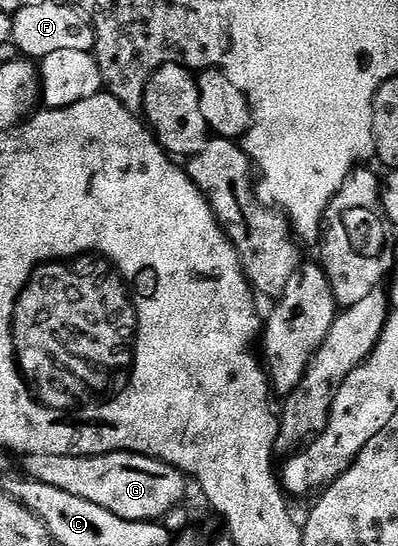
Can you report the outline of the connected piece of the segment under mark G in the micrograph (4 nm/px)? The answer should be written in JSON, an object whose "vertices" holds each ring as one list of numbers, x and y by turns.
{"vertices":[[114,451,108,455,24,455,22,474,29,479,36,479,45,485,53,485,53,489,65,489,65,493,73,493,73,497,81,497,85,501,93,501,93,505,101,505,101,509,109,509,109,513,117,513,117,517,125,517,125,521,163,521,171,511,180,506,179,503,187,495,187,487,183,472,162,463,160,459,151,459,148,455,135,455,131,451]]}

